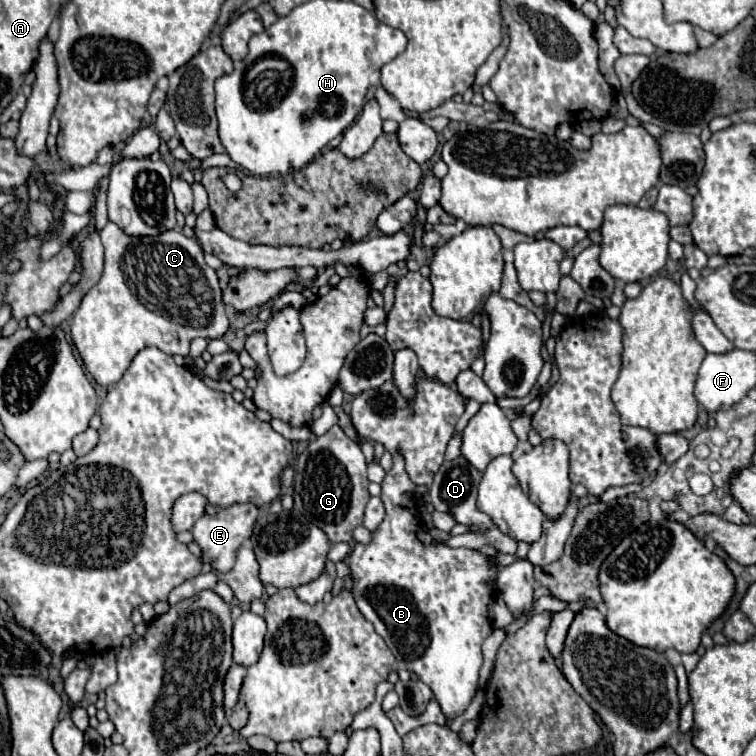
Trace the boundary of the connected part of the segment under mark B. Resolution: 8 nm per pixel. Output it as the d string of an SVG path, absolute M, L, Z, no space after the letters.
M401 455L393 457L393 469L385 475L381 487L381 501L385 503L387 515L375 529L373 541L369 545L357 543L349 553L353 597L359 611L375 625L375 631L383 637L395 659L403 661L407 671L413 671L425 685L431 687L443 715L453 721L465 713L477 691L479 669L483 663L481 645L493 631L487 613L495 599L497 569L487 563L483 553L471 549L451 549L435 543L431 535L419 527L421 523L413 499L415 483L407 477Z

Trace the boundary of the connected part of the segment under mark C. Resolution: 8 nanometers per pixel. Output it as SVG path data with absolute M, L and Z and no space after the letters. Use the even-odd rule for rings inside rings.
M111 221L99 235L105 247L105 271L101 281L83 297L71 321L73 343L99 385L117 383L143 347L157 347L167 355L187 357L189 343L195 337L217 339L225 335L229 321L219 279L203 261L203 249L195 239L175 229L155 237L129 237ZM171 317L187 321L181 325Z

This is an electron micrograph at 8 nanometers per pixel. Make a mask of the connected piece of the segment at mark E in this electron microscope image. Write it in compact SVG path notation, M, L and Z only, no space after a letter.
M241 503L241 505L231 505L227 509L221 509L215 515L205 513L195 523L195 527L193 527L195 543L199 543L199 547L203 549L205 559L215 561L215 569L219 569L221 573L231 571L231 567L235 565L235 551L239 551L243 541L251 537L257 515L259 515L259 507L255 507L253 503Z

